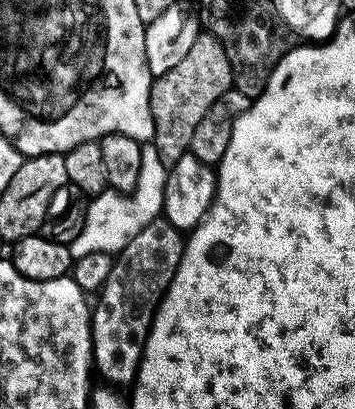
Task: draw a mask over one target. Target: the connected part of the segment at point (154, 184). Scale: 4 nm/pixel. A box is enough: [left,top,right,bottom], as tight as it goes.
[68,144,169,259]

